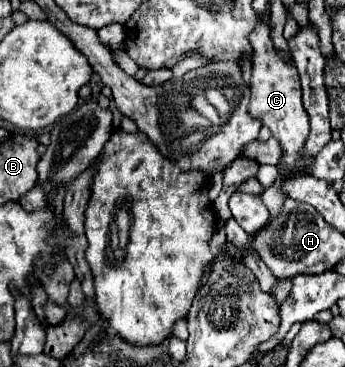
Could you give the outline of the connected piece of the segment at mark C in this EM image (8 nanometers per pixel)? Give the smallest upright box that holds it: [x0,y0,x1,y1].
[250,23,310,171]

